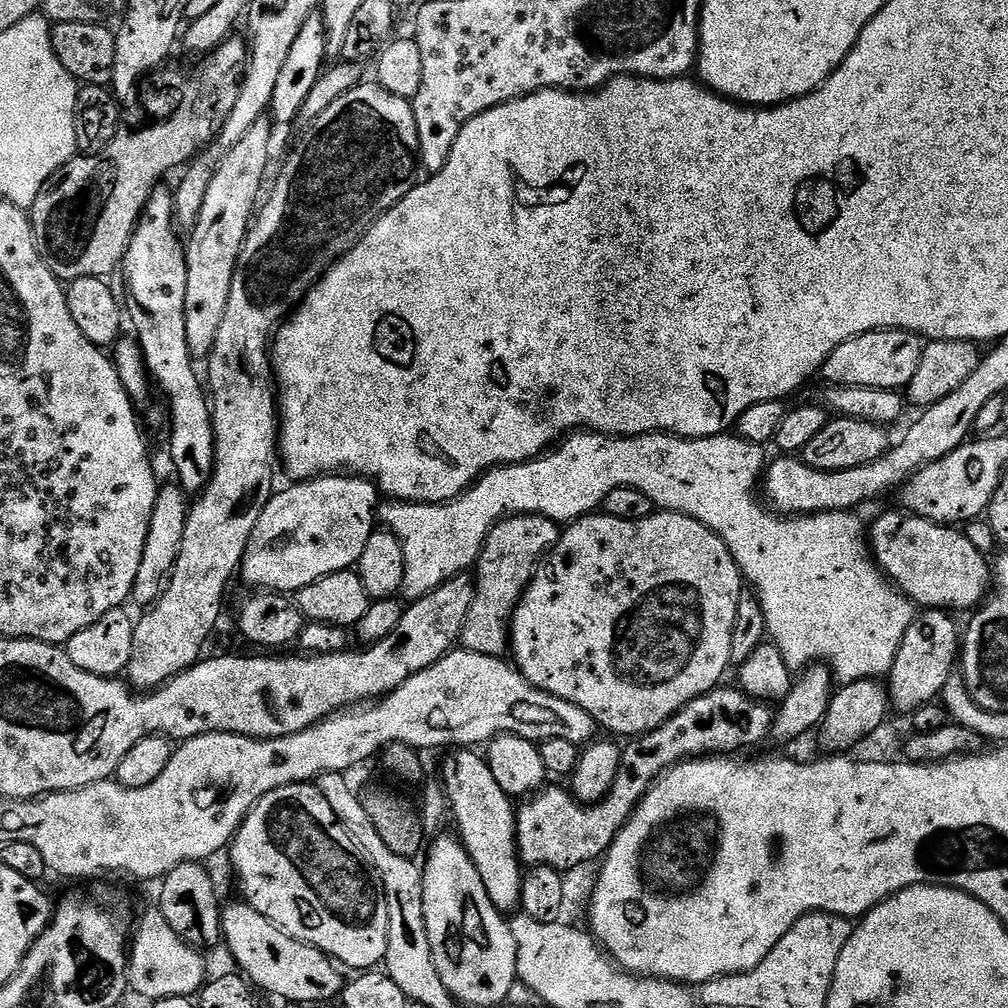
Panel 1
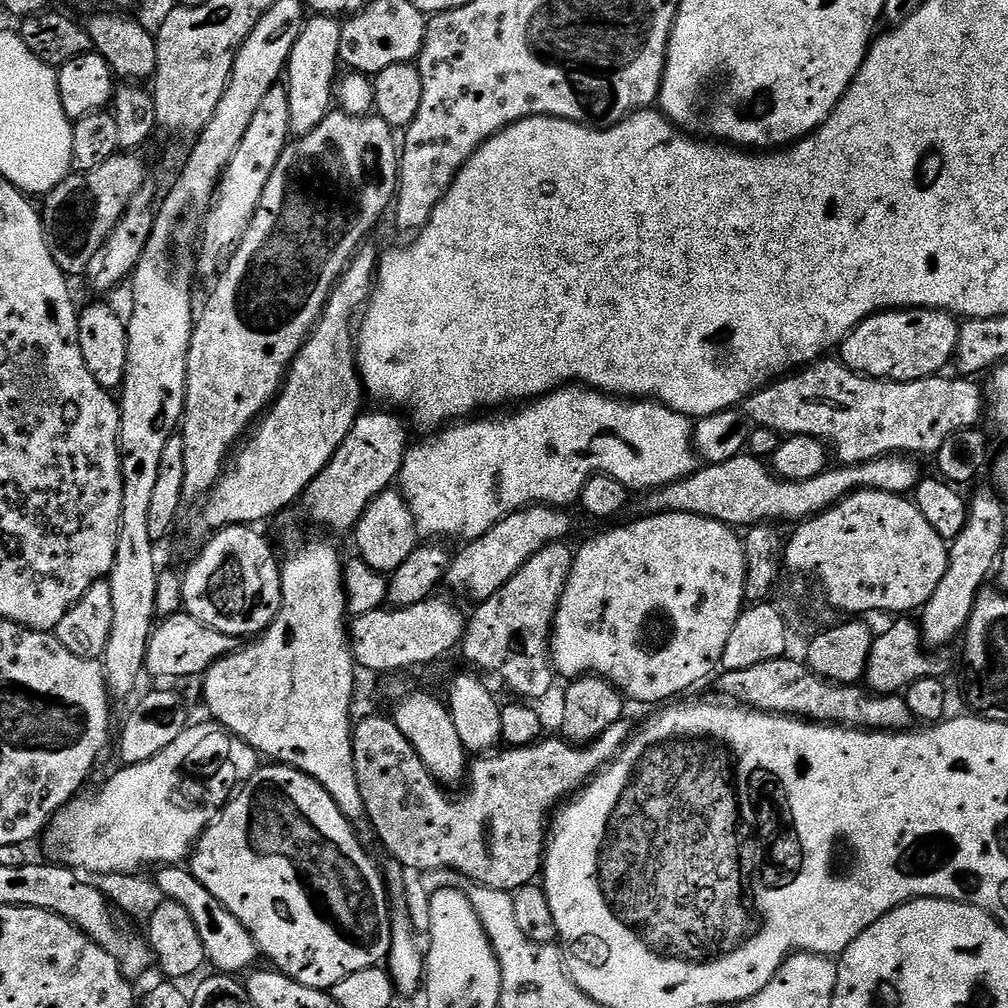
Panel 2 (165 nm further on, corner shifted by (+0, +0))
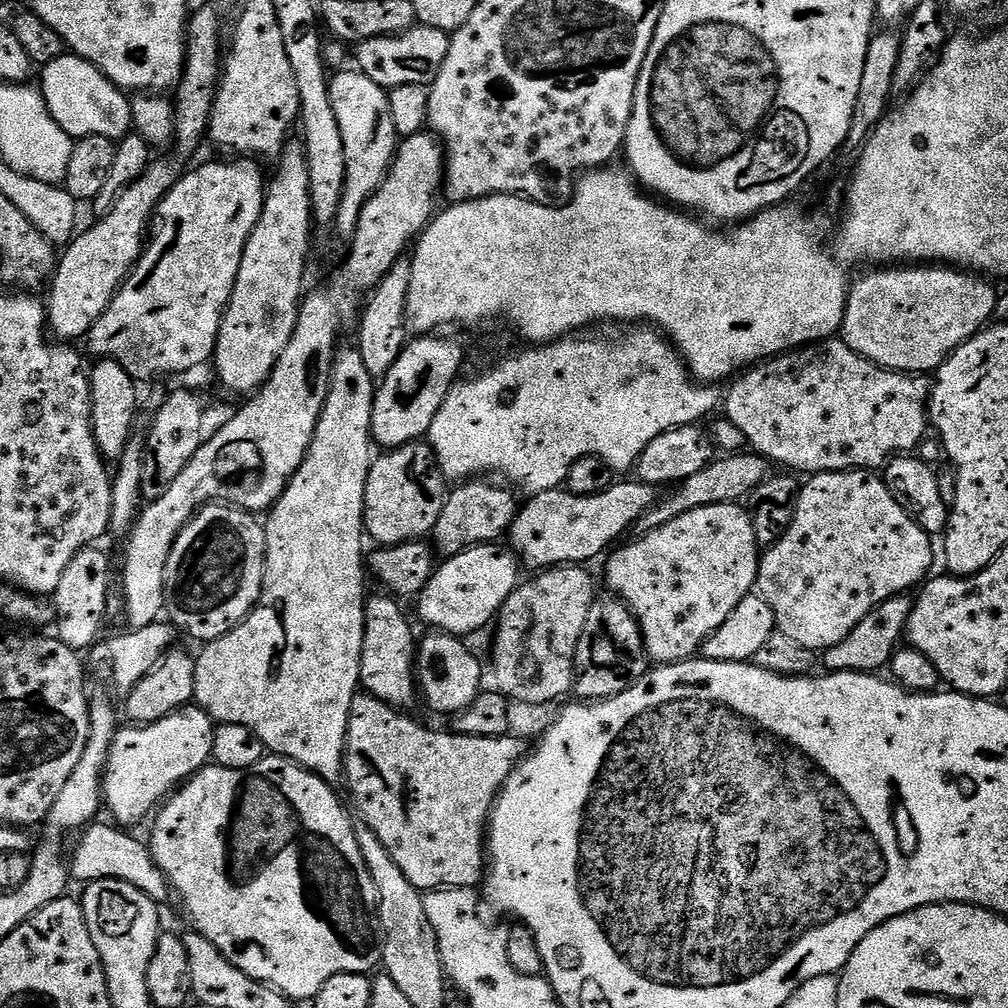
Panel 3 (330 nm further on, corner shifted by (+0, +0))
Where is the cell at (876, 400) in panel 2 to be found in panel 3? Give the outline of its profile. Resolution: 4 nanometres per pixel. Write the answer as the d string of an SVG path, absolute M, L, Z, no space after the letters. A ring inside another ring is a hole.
M840 338L821 340L786 352L783 356L773 356L749 367L731 384L732 388L724 396L725 419L742 430L745 445L756 455L763 456L773 465L785 464L788 467L785 469L796 474L880 470L889 460L901 454L915 453L924 435L930 432L929 377L878 368L850 350L850 346L846 346Z

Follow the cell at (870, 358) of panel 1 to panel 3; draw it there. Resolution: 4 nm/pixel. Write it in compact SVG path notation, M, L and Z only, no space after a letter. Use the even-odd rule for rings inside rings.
M884 266L868 271L872 272L865 276L857 275L851 281L842 339L850 350L878 368L905 374L935 373L951 352L965 344L971 336L984 331L993 319L998 292L988 285L991 283L983 275L951 266Z

